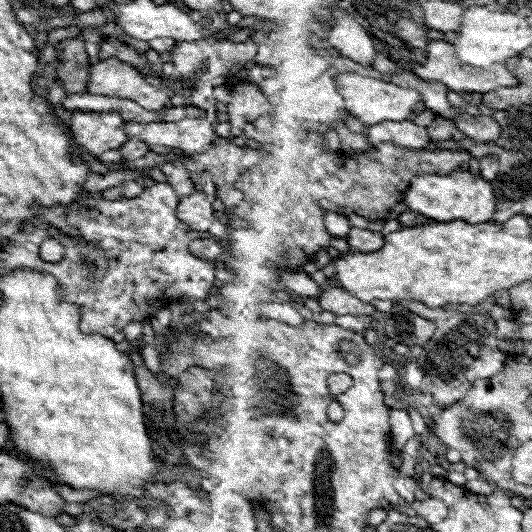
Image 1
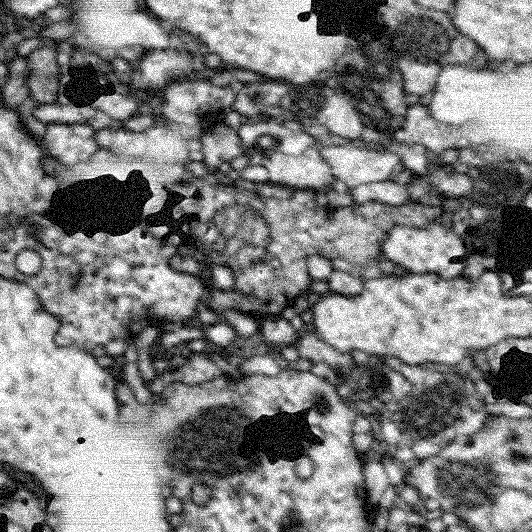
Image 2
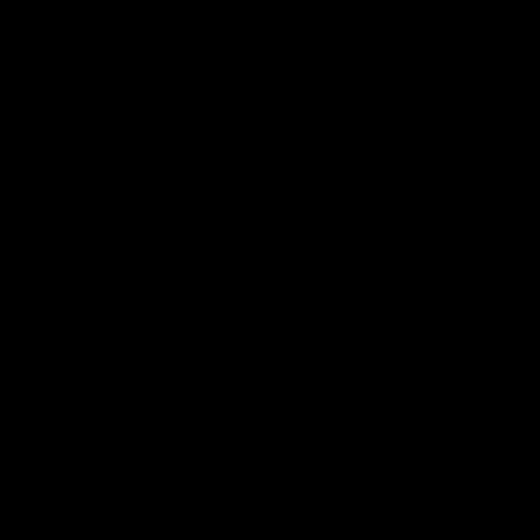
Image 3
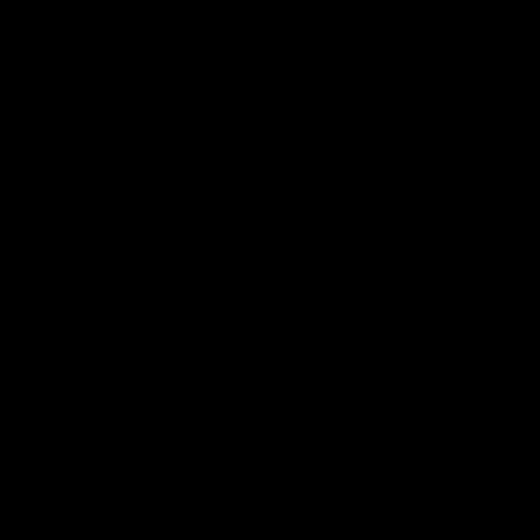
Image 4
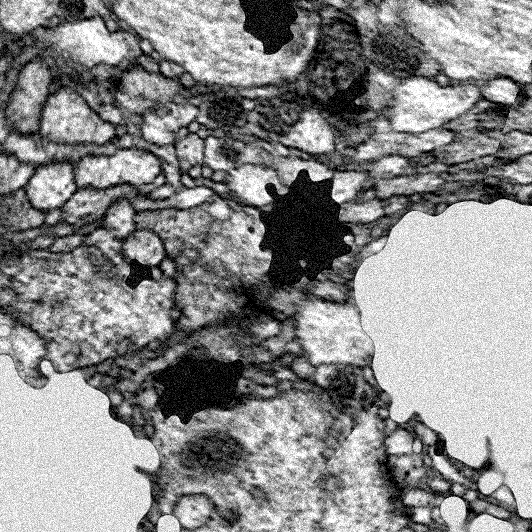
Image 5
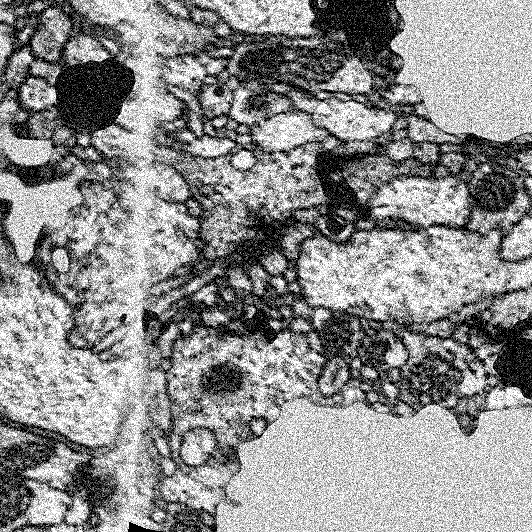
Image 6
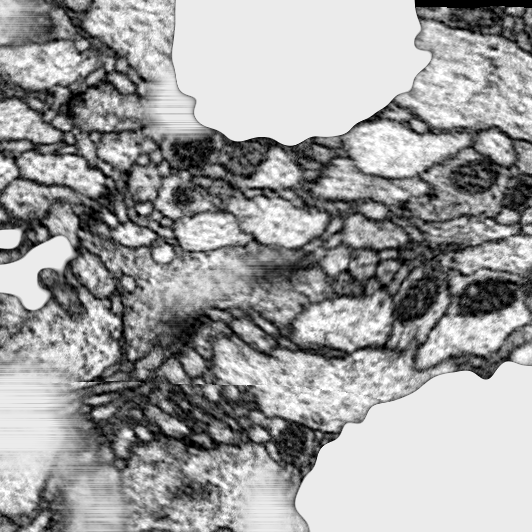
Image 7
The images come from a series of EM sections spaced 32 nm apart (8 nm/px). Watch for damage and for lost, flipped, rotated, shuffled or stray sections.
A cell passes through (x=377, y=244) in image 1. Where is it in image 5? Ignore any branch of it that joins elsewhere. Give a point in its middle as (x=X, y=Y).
(x=327, y=290)

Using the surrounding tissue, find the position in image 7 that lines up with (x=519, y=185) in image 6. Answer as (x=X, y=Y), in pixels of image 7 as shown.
(x=445, y=285)

